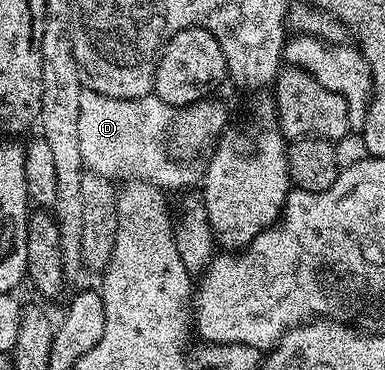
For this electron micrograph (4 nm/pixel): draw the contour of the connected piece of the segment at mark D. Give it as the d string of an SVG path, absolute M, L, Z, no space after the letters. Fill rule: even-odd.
M91 90L81 91L80 94L80 109L78 110L78 146L82 150L82 158L84 159L84 167L89 172L97 172L102 174L113 182L124 182L129 178L139 178L141 180L151 180L162 190L184 190L184 163L183 159L171 160L168 157L168 140L170 144L170 133L174 128L174 108L173 105L166 103L155 94L142 96L136 100L119 100L113 96L104 96L101 92L93 92Z

